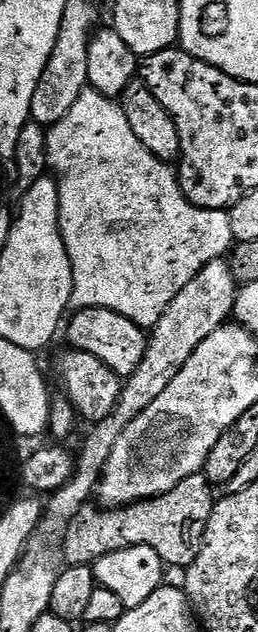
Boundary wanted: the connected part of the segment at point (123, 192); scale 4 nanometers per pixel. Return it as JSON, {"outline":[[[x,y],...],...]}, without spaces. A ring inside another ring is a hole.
{"outline":[[[87,87],[80,99],[76,99],[74,106],[68,110],[68,115],[64,115],[60,123],[49,126],[46,135],[46,163],[54,180],[58,182],[58,222],[72,267],[71,310],[107,309],[119,318],[127,317],[131,326],[149,331],[156,323],[160,323],[160,315],[170,306],[172,299],[176,299],[176,295],[180,295],[180,291],[184,291],[184,287],[188,287],[188,283],[196,279],[199,271],[208,263],[225,258],[235,244],[229,212],[225,209],[201,209],[193,205],[180,187],[177,172],[167,162],[156,159],[156,155],[152,155],[152,151],[148,151],[148,147],[144,147],[144,143],[136,139],[121,104],[113,97],[105,97],[100,91]]]}

